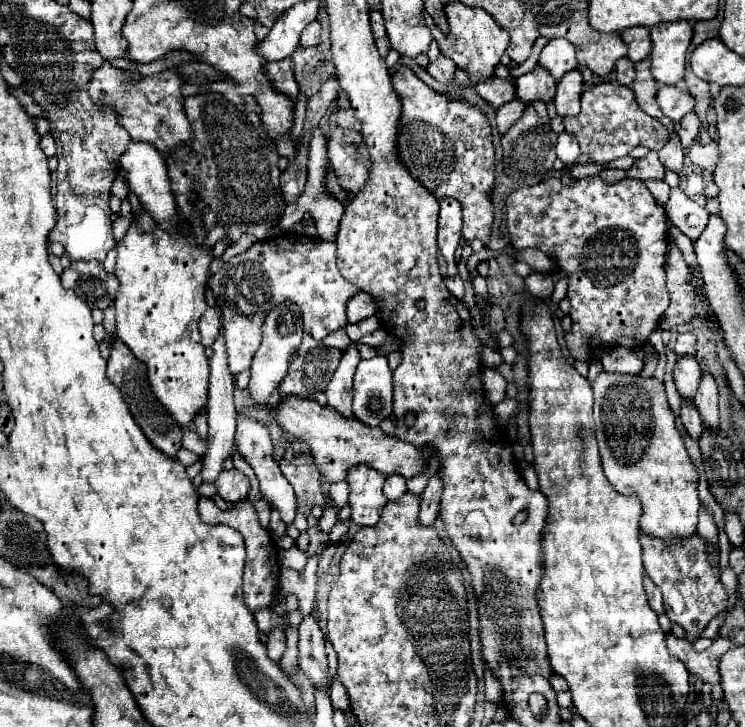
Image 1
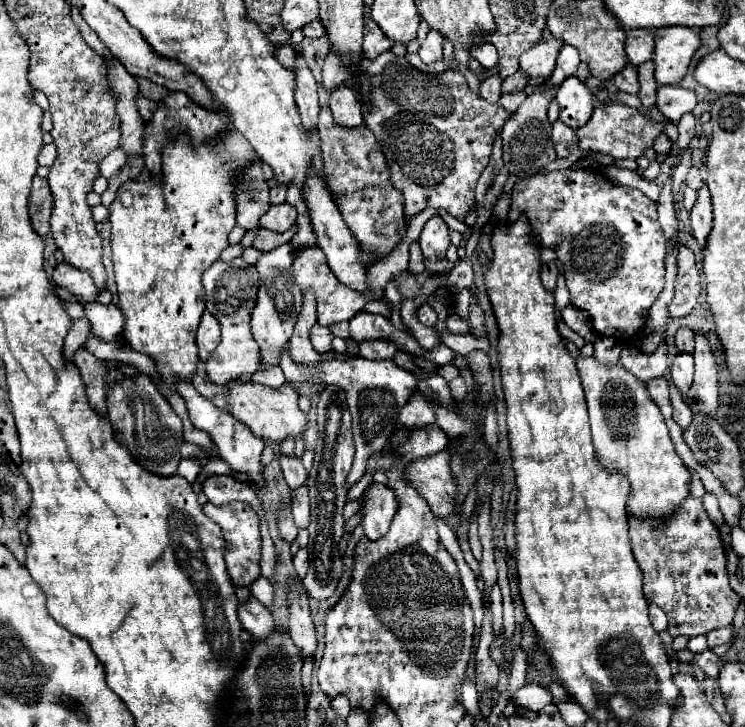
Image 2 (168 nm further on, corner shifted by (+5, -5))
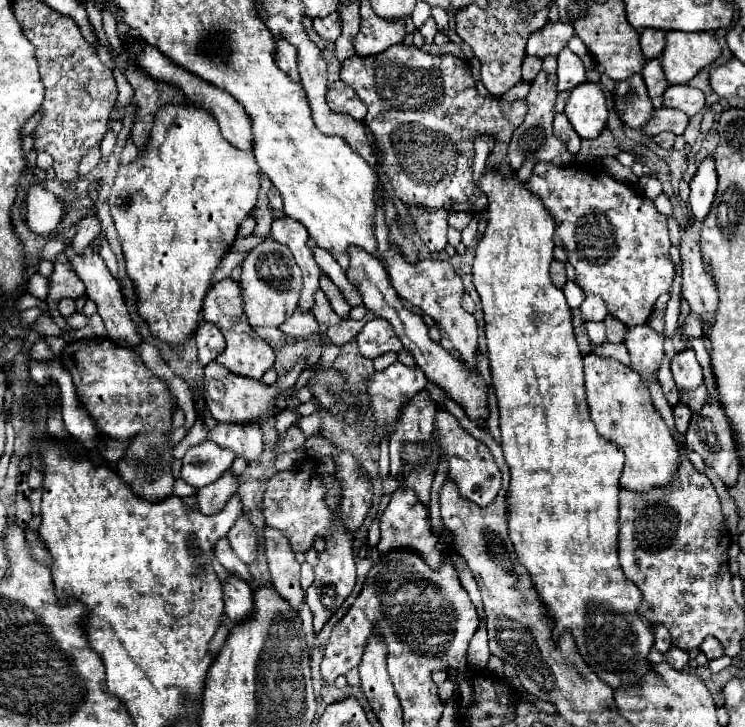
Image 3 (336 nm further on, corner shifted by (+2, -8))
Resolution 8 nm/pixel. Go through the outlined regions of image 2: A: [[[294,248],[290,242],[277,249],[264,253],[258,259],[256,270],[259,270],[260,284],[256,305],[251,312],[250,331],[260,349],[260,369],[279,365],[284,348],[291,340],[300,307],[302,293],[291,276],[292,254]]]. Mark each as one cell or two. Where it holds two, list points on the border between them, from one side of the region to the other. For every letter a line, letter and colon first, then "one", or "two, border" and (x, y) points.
A: one

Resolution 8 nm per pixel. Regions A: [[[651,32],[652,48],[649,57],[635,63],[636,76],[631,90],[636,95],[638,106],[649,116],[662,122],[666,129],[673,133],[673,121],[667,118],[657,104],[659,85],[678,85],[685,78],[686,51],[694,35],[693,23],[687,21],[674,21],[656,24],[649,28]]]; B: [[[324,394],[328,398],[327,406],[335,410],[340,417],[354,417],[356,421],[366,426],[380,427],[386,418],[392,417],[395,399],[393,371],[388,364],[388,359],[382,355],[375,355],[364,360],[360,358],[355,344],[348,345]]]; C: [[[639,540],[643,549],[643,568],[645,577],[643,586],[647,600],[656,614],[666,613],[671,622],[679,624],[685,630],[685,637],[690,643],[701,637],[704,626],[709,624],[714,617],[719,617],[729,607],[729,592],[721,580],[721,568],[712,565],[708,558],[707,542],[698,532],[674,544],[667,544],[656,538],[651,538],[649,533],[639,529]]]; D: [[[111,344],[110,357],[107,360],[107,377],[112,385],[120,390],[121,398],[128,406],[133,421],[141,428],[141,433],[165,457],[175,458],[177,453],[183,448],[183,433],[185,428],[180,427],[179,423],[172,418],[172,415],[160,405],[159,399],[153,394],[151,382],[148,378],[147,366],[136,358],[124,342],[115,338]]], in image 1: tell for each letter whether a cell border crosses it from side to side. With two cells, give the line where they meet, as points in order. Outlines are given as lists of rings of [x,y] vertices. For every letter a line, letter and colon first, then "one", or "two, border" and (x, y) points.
A: two, border (649, 57), (651, 74), (659, 84)
B: two, border (363, 359), (357, 365), (352, 378), (351, 411), (353, 416)
C: two, border (645, 576), (659, 589), (662, 597), (662, 607), (665, 611)
D: one

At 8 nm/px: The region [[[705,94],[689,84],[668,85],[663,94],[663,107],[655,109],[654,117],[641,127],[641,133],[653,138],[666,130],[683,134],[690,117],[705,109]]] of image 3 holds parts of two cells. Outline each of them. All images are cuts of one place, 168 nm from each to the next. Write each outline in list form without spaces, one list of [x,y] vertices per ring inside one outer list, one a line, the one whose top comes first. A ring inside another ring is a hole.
[[[689,84],[668,85],[663,94],[663,107],[675,108],[689,117],[705,109],[705,94]]]
[[[662,107],[655,109],[654,117],[641,127],[640,131],[651,138],[666,130],[672,131],[676,135],[684,135],[689,121],[690,117],[681,110]]]

